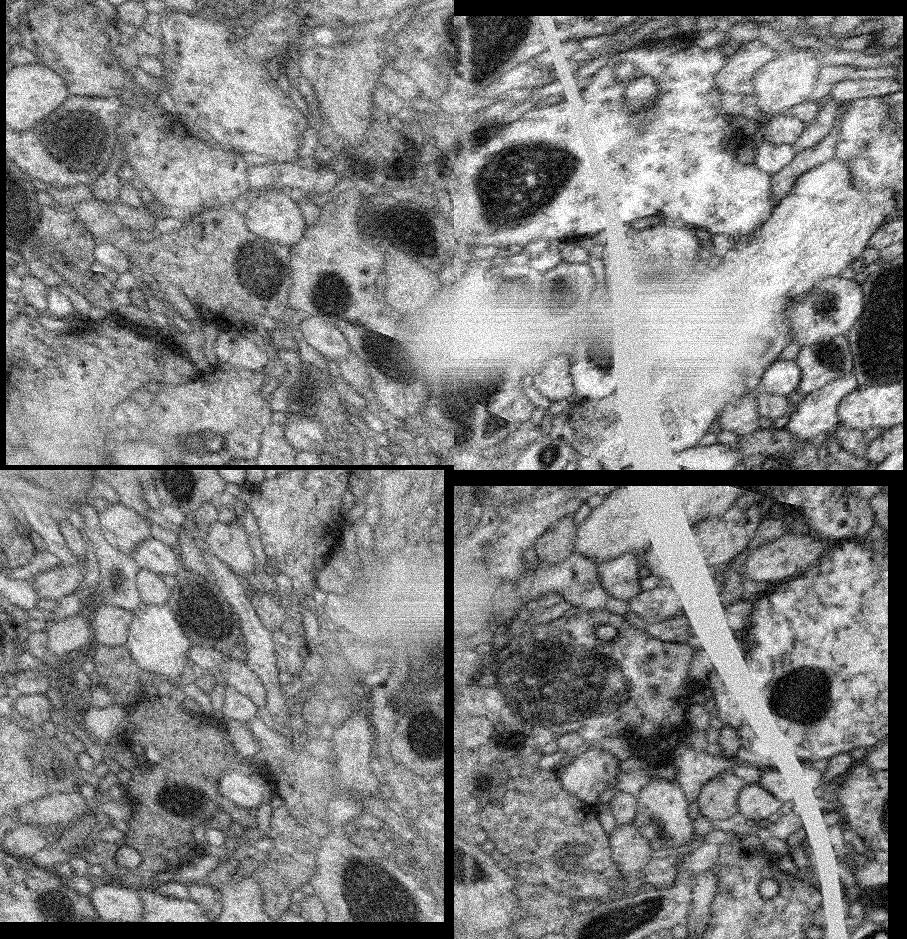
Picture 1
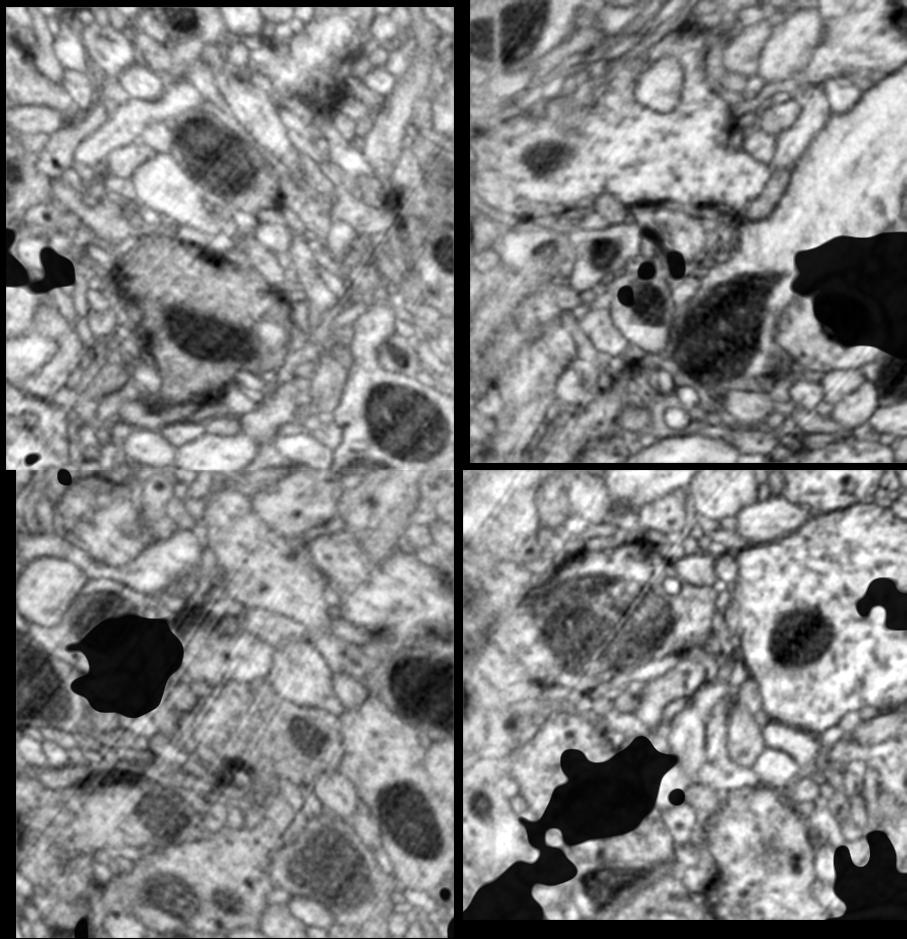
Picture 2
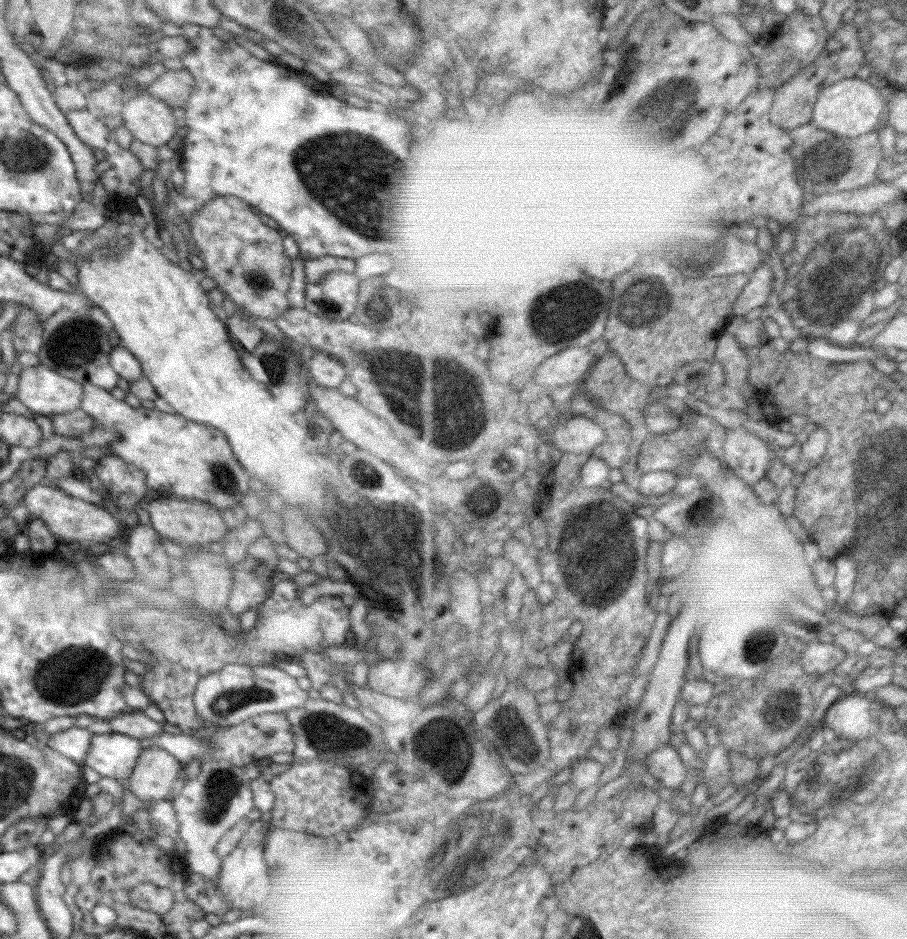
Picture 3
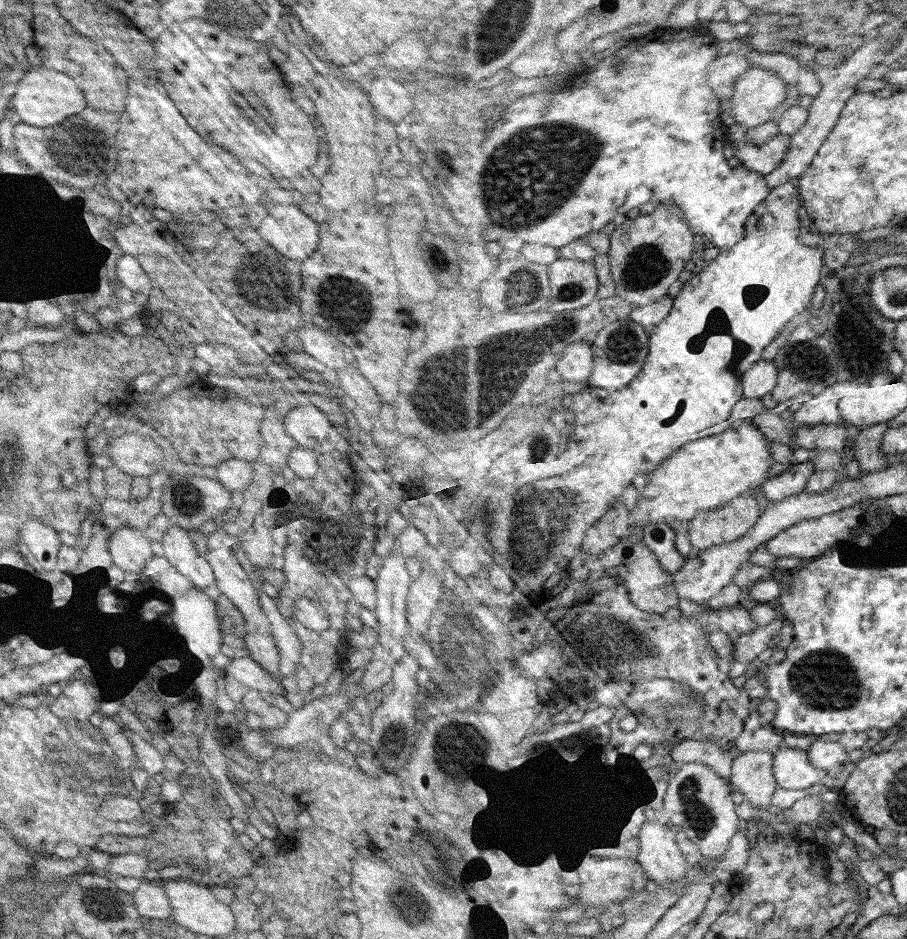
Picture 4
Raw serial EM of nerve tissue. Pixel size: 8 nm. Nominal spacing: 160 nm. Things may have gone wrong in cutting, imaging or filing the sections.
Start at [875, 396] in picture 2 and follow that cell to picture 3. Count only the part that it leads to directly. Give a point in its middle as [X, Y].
[193, 461]

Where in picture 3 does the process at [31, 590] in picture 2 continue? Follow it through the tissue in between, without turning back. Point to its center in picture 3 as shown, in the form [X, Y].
[852, 109]

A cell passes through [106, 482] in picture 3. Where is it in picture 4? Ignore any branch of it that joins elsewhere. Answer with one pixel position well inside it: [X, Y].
[793, 483]

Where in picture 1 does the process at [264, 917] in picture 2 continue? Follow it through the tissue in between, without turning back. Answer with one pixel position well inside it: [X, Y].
[277, 456]

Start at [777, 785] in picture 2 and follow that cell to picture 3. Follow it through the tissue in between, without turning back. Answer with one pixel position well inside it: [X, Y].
[112, 755]

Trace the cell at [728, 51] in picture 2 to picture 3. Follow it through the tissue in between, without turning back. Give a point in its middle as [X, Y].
[172, 88]

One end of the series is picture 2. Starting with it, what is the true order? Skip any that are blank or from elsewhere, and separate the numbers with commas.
2, 1, 4, 3

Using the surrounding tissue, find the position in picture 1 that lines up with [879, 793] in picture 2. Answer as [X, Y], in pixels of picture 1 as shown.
[872, 818]

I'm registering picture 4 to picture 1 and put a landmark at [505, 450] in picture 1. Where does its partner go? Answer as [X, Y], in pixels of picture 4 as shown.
[498, 427]

